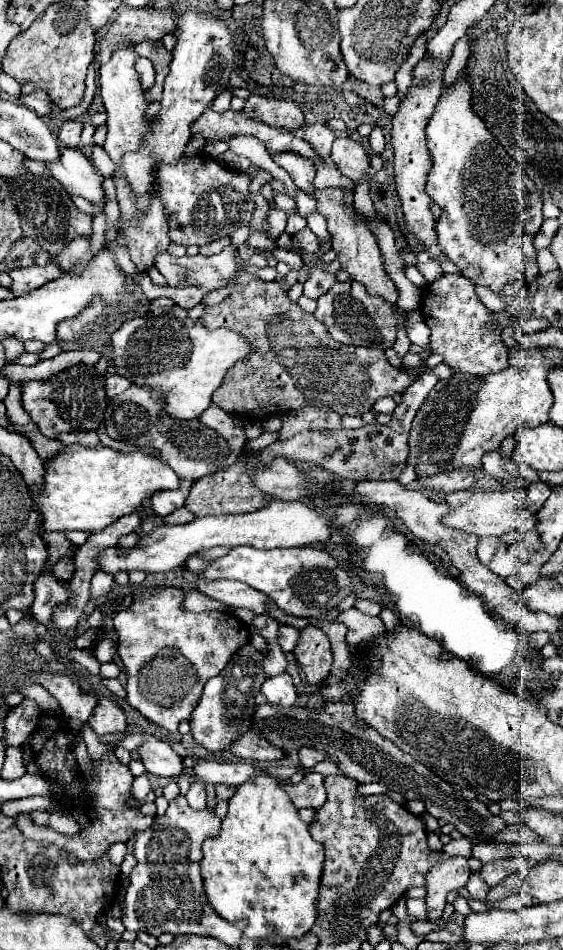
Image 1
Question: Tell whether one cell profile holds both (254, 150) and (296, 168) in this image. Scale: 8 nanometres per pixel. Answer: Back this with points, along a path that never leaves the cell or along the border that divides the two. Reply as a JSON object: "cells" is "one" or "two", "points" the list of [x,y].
{"cells":"two","points":[[273,156],[273,160],[280,167],[282,167],[283,170],[286,170],[286,173],[288,175],[290,175],[297,189]]}

